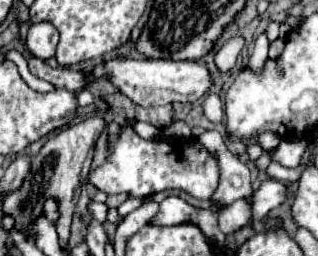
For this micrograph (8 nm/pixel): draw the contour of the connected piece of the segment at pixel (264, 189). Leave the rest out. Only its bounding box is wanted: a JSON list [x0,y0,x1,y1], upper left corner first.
[251,180,287,220]

